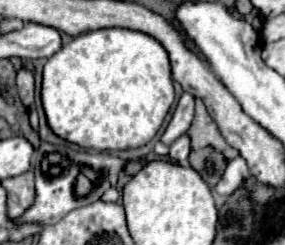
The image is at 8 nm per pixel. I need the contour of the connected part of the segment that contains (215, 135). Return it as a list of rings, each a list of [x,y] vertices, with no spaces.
[[[196,99],[196,117],[188,129],[190,137],[192,137],[192,149],[202,149],[202,147],[212,147],[216,151],[220,151],[226,159],[234,159],[240,153],[230,147],[226,143],[226,139],[222,137],[218,125],[214,123],[214,119],[210,117],[210,113],[206,111],[204,103]]]

